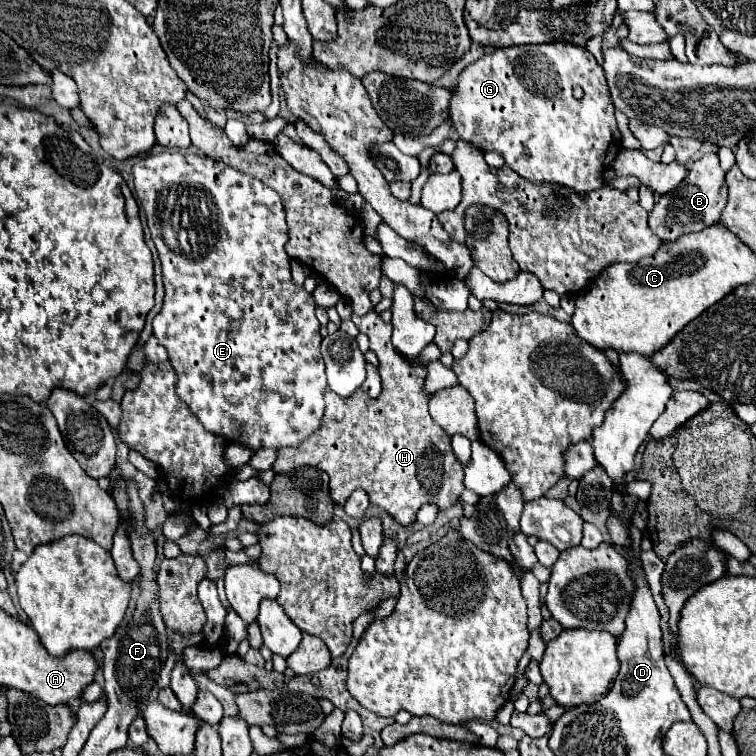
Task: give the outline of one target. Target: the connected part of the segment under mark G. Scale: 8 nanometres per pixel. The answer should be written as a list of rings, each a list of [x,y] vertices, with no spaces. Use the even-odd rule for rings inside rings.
[[[570,42],[526,44],[486,52],[480,60],[462,70],[456,84],[456,96],[450,102],[450,118],[462,140],[482,152],[498,152],[506,166],[524,180],[532,184],[558,182],[584,194],[602,188],[602,174],[612,166],[618,150],[622,148],[602,68],[590,50]],[[574,86],[582,86],[584,90],[580,100],[572,96]]]

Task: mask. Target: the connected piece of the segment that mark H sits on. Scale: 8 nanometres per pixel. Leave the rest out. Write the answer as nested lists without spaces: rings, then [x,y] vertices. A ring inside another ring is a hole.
[[[374,310],[366,316],[352,314],[352,322],[360,332],[364,332],[370,338],[370,350],[380,360],[380,376],[384,382],[384,390],[378,398],[370,398],[364,390],[356,390],[352,398],[338,398],[332,390],[326,390],[326,420],[322,420],[322,430],[316,430],[302,446],[298,448],[286,448],[278,450],[278,458],[272,464],[272,470],[276,474],[290,472],[300,466],[314,466],[328,474],[330,478],[330,496],[336,504],[344,504],[346,498],[352,494],[352,490],[362,488],[370,504],[382,506],[400,526],[408,526],[414,522],[416,512],[424,504],[436,504],[438,510],[448,510],[454,506],[464,490],[462,484],[462,464],[458,458],[454,458],[450,436],[434,424],[434,420],[428,414],[428,394],[422,392],[426,368],[414,368],[406,358],[402,358],[390,340],[392,326],[386,324]]]

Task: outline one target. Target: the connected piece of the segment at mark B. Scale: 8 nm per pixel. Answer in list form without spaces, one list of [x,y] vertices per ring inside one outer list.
[[[714,152],[704,154],[702,158],[698,158],[692,164],[686,178],[680,182],[680,188],[676,188],[670,194],[664,194],[656,202],[654,210],[650,212],[648,226],[654,230],[654,234],[662,242],[666,242],[666,240],[672,242],[672,240],[680,238],[682,234],[700,232],[700,230],[716,224],[720,218],[720,212],[726,204],[726,196],[720,196],[724,186],[726,186],[726,172],[720,168],[718,154],[714,154]]]

